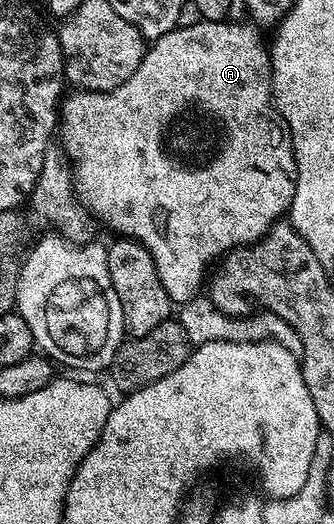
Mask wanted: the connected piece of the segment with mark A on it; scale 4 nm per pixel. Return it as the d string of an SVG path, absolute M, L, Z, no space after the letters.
M199 23L199 26L196 29L182 29L182 27L176 27L170 29L164 37L156 37L154 38L153 44L155 46L148 48L146 52L143 54L143 58L141 59L141 63L139 64L139 69L133 71L131 77L127 77L123 82L116 85L114 88L108 89L106 91L75 91L72 92L72 97L68 99L67 102L62 102L61 112L57 117L57 137L60 137L63 140L63 145L65 148L71 152L71 161L75 164L75 169L73 168L74 176L77 178L77 193L79 189L79 193L83 196L83 205L82 208L86 210L88 214L96 215L95 213L99 213L98 220L100 222L107 221L107 225L111 229L116 229L116 234L122 235L124 238L138 241L140 245L143 245L144 248L148 250L151 256L151 261L155 265L155 271L159 276L159 282L163 284L163 289L167 293L168 298L172 302L179 301L178 303L186 303L191 300L200 292L201 287L199 284L204 284L205 274L208 272L207 264L210 263L214 257L216 259L222 258L224 255L231 252L233 249L240 248L244 245L251 245L253 242L259 240L259 238L265 236L267 234L268 229L271 228L272 225L276 224L280 220L279 217L288 212L291 208L291 196L295 193L295 182L293 180L292 174L290 172L287 173L283 170L283 160L288 160L289 157L289 145L285 140L285 126L277 116L277 110L273 104L273 98L269 92L269 49L266 44L259 45L259 33L255 29L250 29L247 25L229 25L230 23L218 23L218 24L210 24L210 23Z

